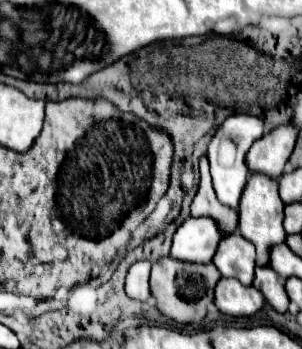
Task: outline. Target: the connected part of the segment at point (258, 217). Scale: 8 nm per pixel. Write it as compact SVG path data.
M252 172L248 178L248 184L242 192L240 198L240 208L238 208L240 220L238 220L238 228L242 232L244 238L248 238L254 246L256 246L256 264L258 266L266 266L268 258L270 258L270 248L284 242L286 234L282 228L282 220L284 220L284 204L278 196L278 180Z

